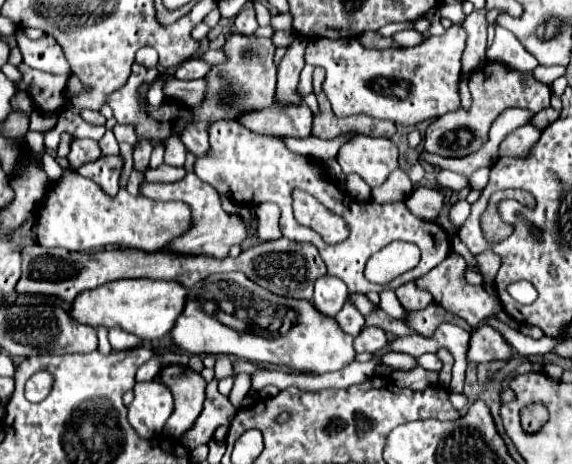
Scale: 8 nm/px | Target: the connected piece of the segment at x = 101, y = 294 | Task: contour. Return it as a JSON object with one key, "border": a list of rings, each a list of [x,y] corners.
{"border":[[[148,278],[138,280],[116,280],[112,284],[98,286],[94,290],[86,290],[78,294],[68,310],[70,318],[80,324],[88,324],[92,328],[122,328],[128,334],[134,334],[142,340],[158,340],[174,326],[178,312],[182,312],[186,298],[186,288],[176,282],[158,282]]]}

